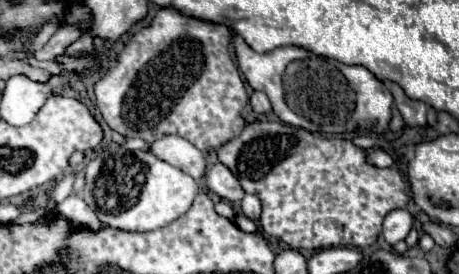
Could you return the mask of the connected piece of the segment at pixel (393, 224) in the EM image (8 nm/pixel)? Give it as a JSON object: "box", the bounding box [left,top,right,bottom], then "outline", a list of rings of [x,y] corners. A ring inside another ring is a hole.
{"box":[383,209,413,245],"outline":[[[393,209],[391,213],[387,213],[385,221],[383,221],[383,237],[387,243],[395,245],[397,241],[403,241],[407,237],[407,233],[411,231],[413,225],[413,217],[407,209]]]}

